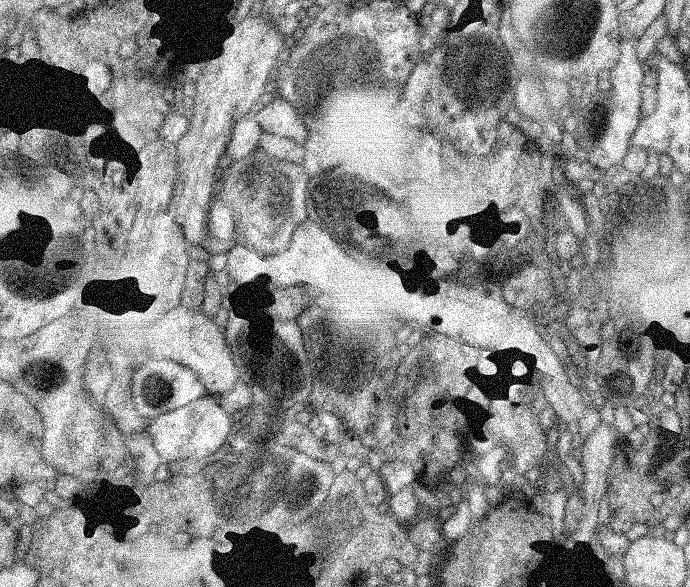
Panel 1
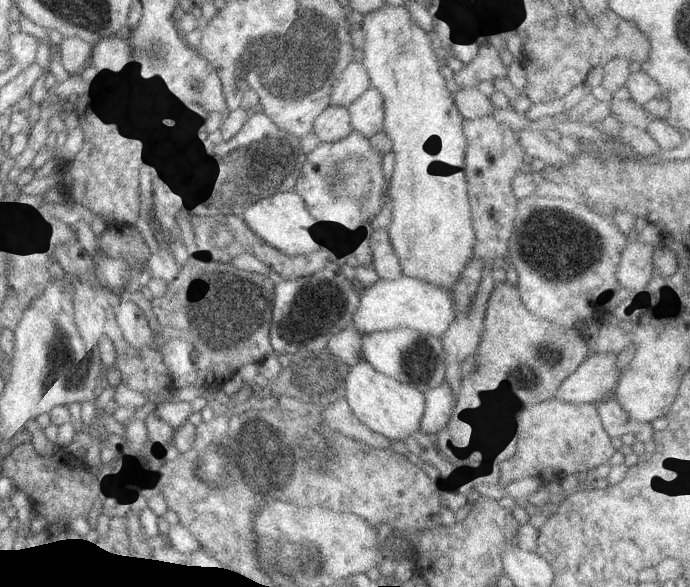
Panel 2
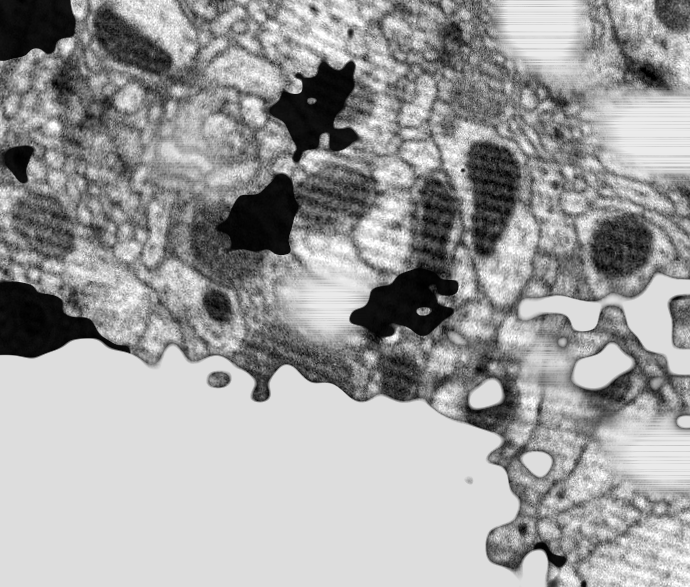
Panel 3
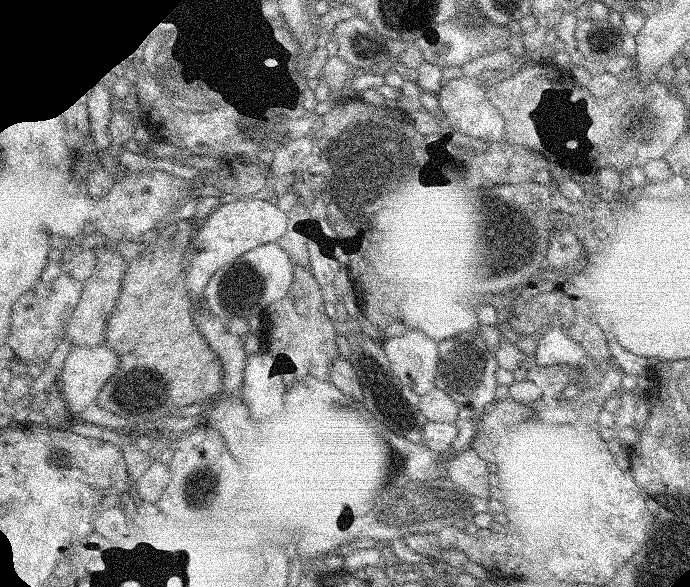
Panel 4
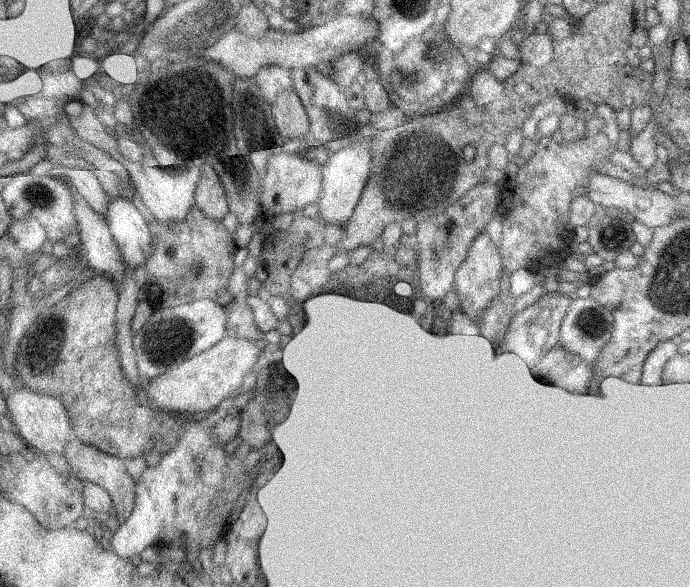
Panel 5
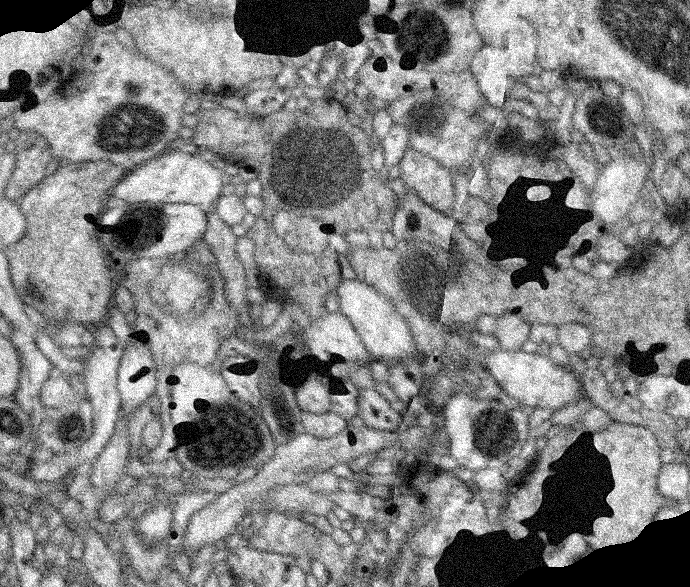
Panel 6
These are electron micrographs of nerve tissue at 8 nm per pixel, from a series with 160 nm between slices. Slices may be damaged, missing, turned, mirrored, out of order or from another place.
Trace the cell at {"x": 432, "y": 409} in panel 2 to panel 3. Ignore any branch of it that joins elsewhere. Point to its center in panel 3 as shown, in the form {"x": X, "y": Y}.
{"x": 516, "y": 435}

